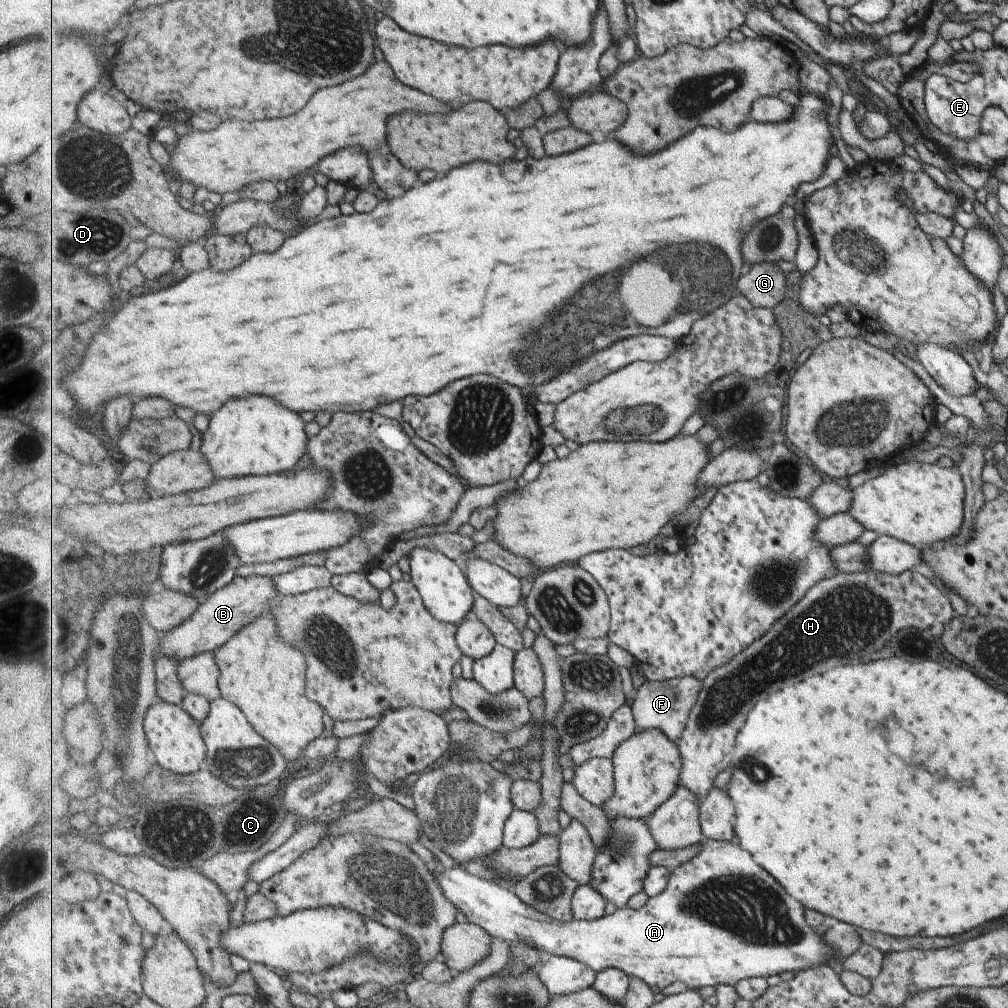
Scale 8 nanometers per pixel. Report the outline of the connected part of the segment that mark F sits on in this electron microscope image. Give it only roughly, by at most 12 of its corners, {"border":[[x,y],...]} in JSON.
{"border":[[645,680],[631,705],[637,728],[684,736],[704,680]]}

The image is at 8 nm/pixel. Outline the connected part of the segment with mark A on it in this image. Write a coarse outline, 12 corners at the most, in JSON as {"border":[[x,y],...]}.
{"border":[[705,838],[659,896],[567,922],[454,866],[493,937],[653,988],[829,966],[803,904]]}

